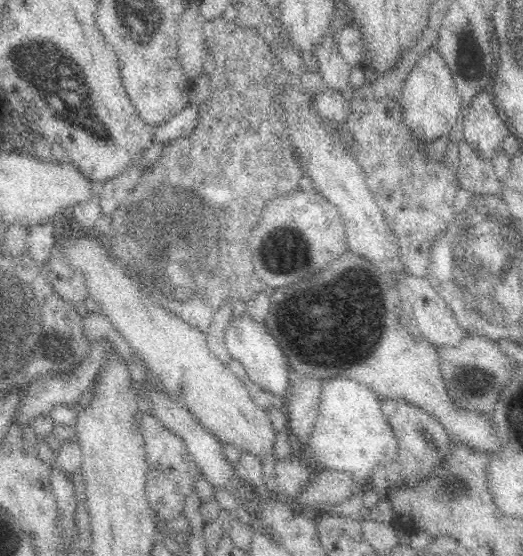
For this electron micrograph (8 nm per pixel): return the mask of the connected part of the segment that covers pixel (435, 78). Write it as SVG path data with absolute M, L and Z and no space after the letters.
M429 47L422 57L406 73L398 104L402 111L402 120L416 139L425 142L444 141L459 115L463 112L461 96L456 90L452 72L440 57L435 47Z

